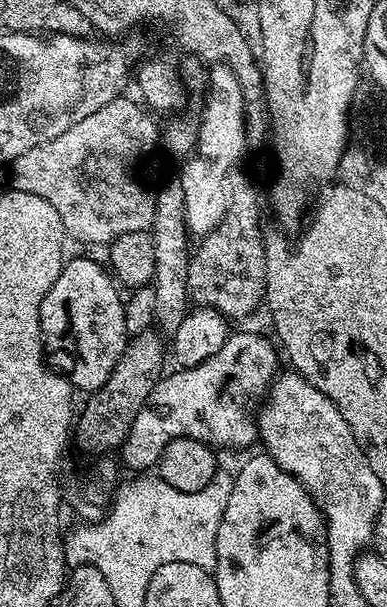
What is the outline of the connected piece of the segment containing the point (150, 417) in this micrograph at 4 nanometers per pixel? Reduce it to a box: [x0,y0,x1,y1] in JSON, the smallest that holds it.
[122,331,278,473]

